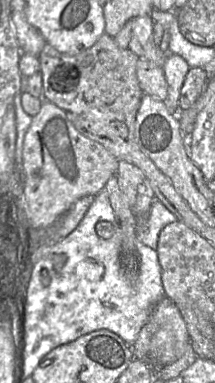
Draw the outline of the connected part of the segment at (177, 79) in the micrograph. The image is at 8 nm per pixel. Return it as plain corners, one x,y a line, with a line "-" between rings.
168,53
162,68
168,84
168,94
164,102
168,111
178,116
181,111
179,108
180,91
190,67
181,56

